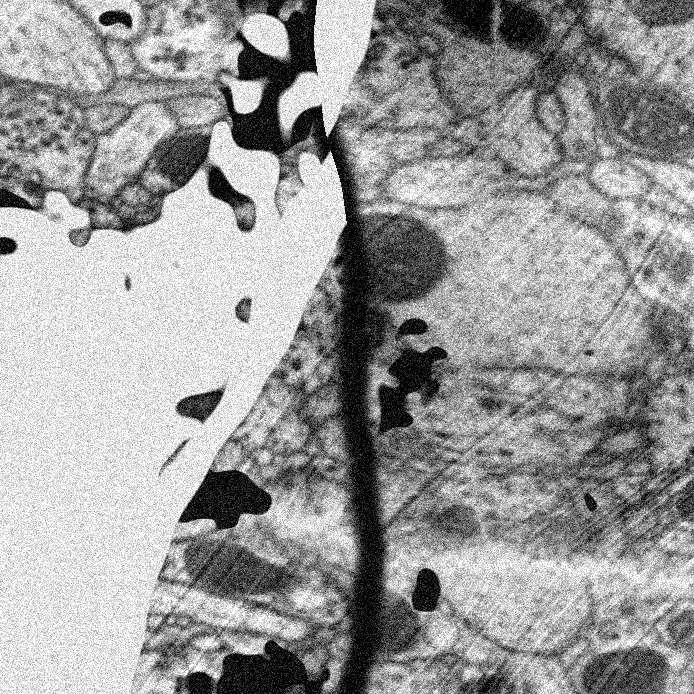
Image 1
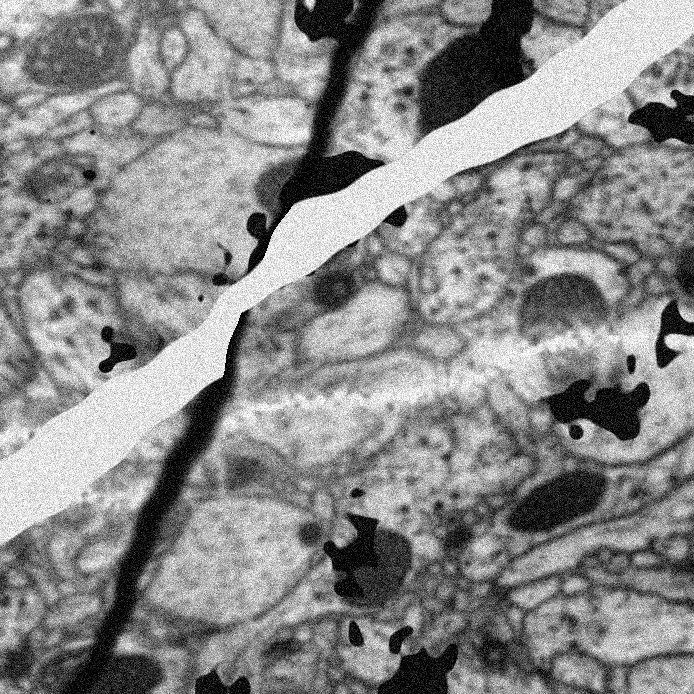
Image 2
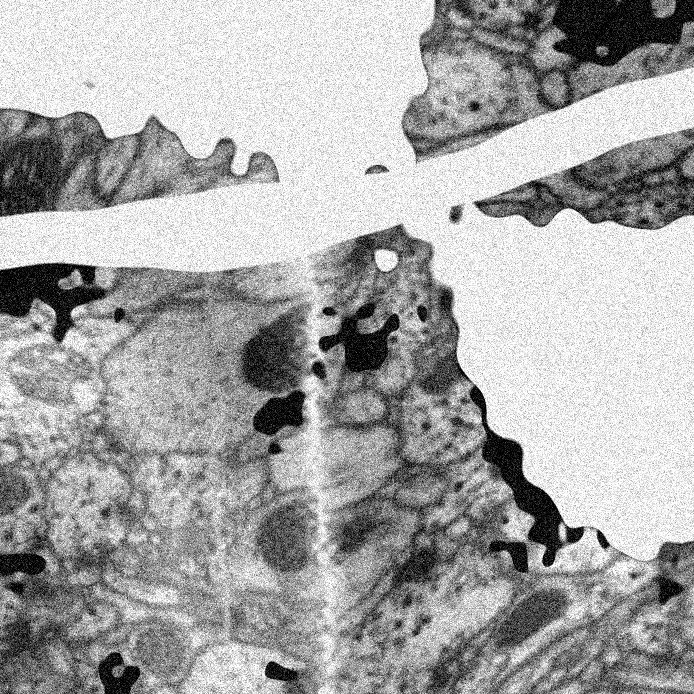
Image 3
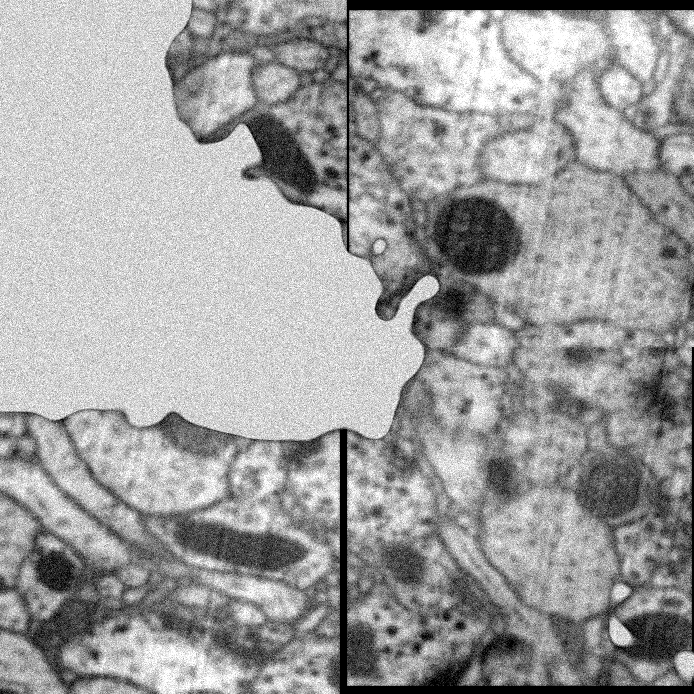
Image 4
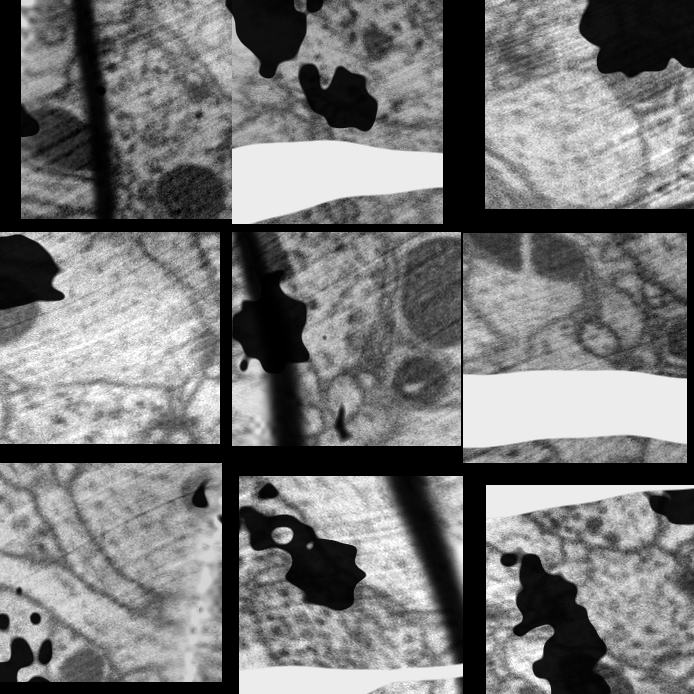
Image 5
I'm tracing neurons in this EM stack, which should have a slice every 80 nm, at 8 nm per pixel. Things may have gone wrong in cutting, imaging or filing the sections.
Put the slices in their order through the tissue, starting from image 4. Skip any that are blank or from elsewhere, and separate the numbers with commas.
4, 5, 1, 2, 3

